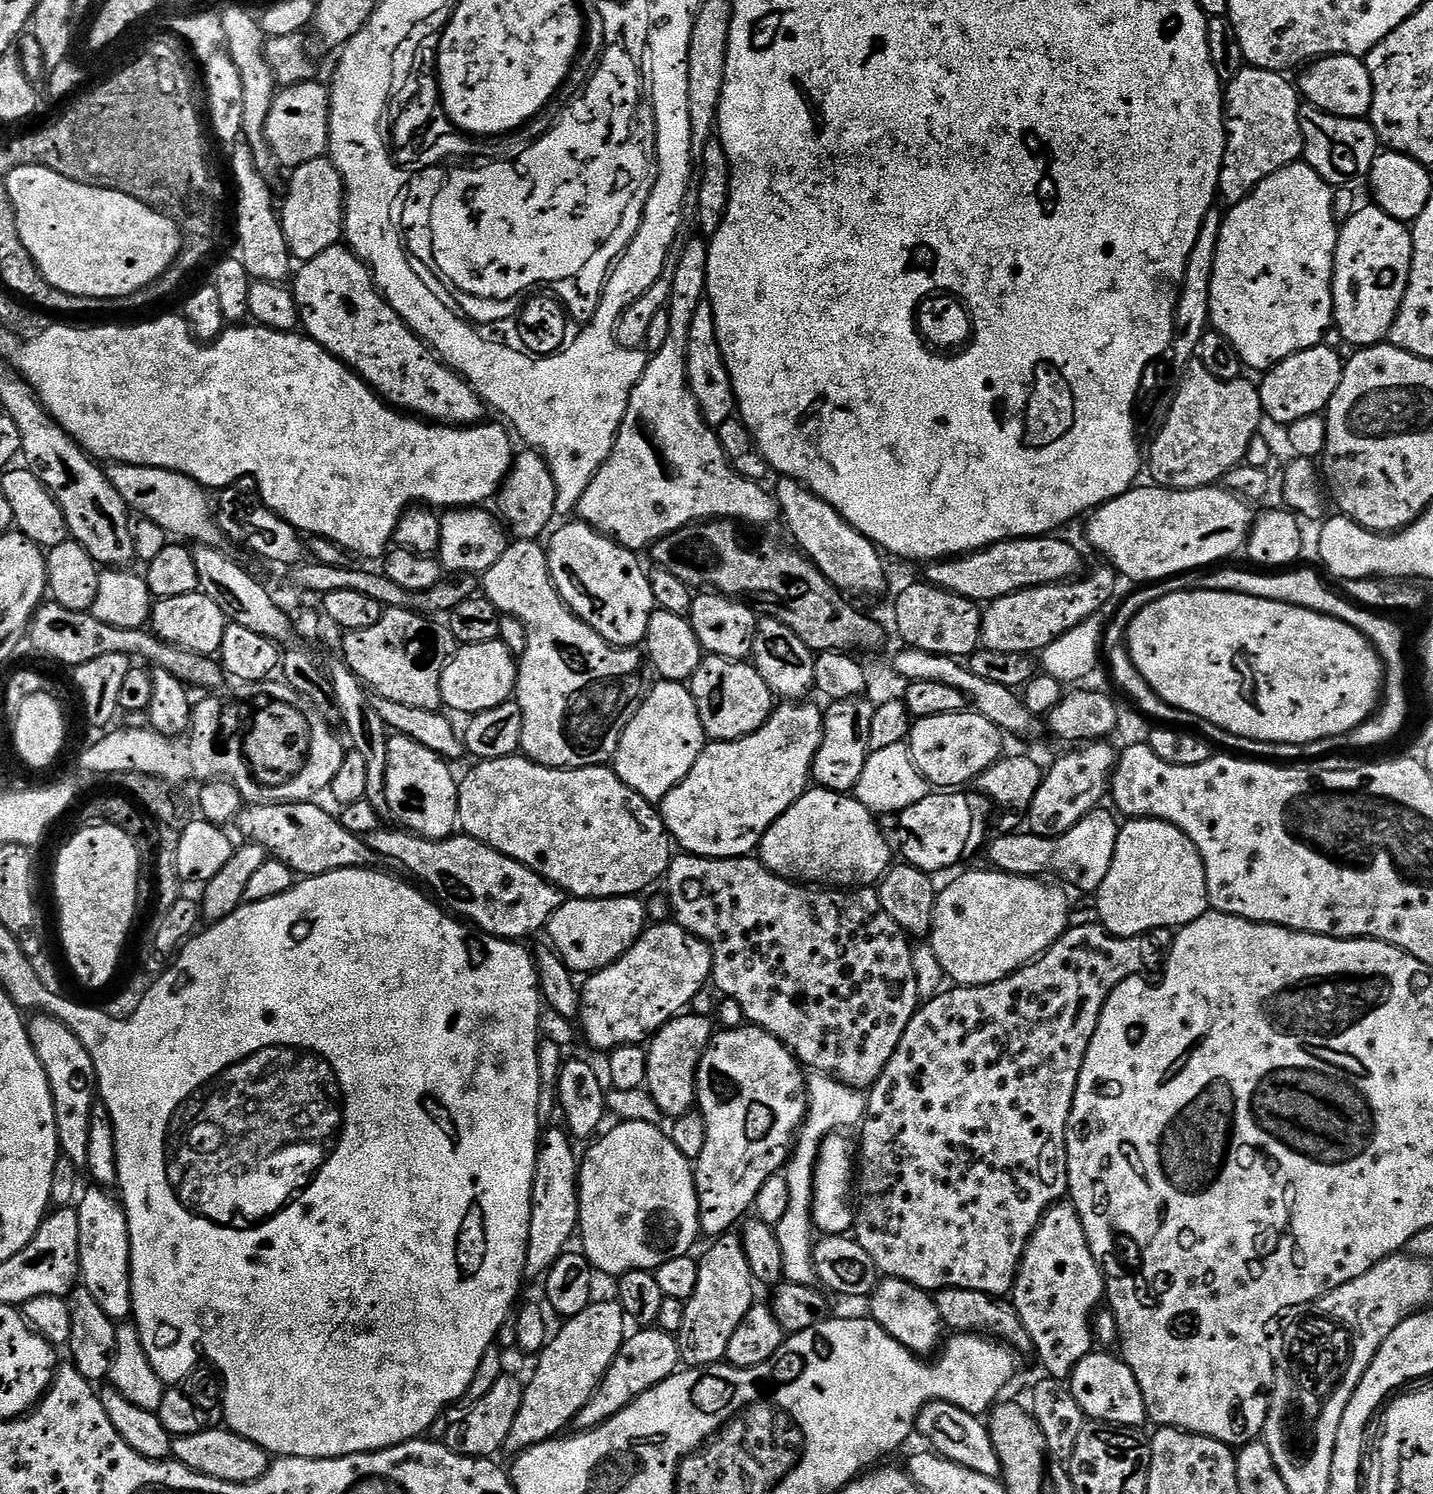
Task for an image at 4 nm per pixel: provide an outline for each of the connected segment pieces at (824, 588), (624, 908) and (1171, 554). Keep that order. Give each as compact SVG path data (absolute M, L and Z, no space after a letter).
M709 520L699 524L689 524L687 528L679 528L677 532L672 532L665 536L663 540L657 540L650 549L650 555L656 559L655 563L667 570L670 574L674 574L676 578L682 582L686 582L689 588L693 590L711 590L722 596L731 596L745 604L749 608L755 610L761 617L777 619L784 626L789 627L809 647L810 651L815 654L822 652L843 652L849 654L859 654L858 652L876 652L884 644L884 628L876 620L871 620L868 616L863 616L854 605L851 604L849 597L834 585L824 575L821 574L819 568L808 559L807 556L801 554L795 547L787 548L784 544L779 544L776 540L755 540L752 536L747 536L744 532L739 532L737 525L731 520Z
M609 896L606 900L568 898L562 910L552 915L546 936L552 939L551 947L573 973L591 974L625 956L630 946L634 946L644 935L649 920L645 901L634 896Z
M1133 486L1129 492L1106 502L1087 517L1088 540L1096 552L1105 556L1107 563L1115 568L1121 577L1137 580L1143 586L1154 580L1176 578L1179 572L1208 570L1221 562L1228 562L1236 551L1243 549L1252 531L1254 512L1235 492L1223 486L1207 488L1140 488Z

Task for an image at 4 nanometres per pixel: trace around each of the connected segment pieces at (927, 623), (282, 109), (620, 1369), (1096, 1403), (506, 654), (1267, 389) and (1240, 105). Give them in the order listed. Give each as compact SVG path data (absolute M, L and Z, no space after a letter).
M912 584L896 596L896 628L909 648L939 656L967 658L981 647L981 626L982 608L977 601L947 592L935 584Z
M320 82L295 84L277 91L276 99L270 106L270 118L264 123L264 137L276 155L277 165L291 170L306 162L314 162L314 158L324 156L328 151L330 138L330 112L332 97L329 89Z
M648 1326L629 1335L620 1347L620 1353L614 1358L610 1370L603 1382L597 1386L595 1394L586 1402L586 1406L576 1415L575 1427L580 1430L591 1430L605 1424L612 1416L617 1416L633 1400L656 1388L666 1378L670 1378L681 1367L680 1348L676 1336L663 1332L659 1326Z
M1093 1350L1086 1358L1082 1358L1082 1362L1076 1364L1070 1377L1071 1399L1082 1406L1089 1421L1140 1428L1148 1420L1142 1386L1138 1386L1138 1378L1134 1378L1134 1370L1130 1370L1128 1363L1119 1355L1111 1356L1108 1352L1111 1351Z
M500 639L457 647L456 655L442 674L443 707L467 714L494 710L494 706L502 706L513 699L517 675L517 657Z
M1327 343L1307 348L1281 364L1275 364L1263 373L1264 381L1259 381L1260 401L1264 407L1265 417L1276 424L1289 426L1307 416L1320 416L1334 398L1334 390L1338 390L1338 382L1342 382L1345 361Z
M1246 66L1238 73L1233 80L1227 81L1226 84L1226 131L1228 134L1228 148L1224 152L1224 168L1220 171L1220 190L1219 195L1225 200L1225 205L1231 206L1242 202L1242 198L1246 198L1263 182L1266 178L1270 178L1270 174L1274 174L1278 170L1282 170L1286 166L1297 163L1304 154L1304 139L1302 138L1302 126L1300 125L1300 110L1302 107L1302 96L1298 91L1297 85L1288 81L1287 75L1279 72L1271 72L1265 68L1254 68Z

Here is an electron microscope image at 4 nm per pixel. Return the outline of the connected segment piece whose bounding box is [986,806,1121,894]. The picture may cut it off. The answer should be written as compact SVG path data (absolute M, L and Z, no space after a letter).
M1101 806L1095 808L1090 814L1086 814L1086 818L1082 818L1082 822L1078 822L1078 826L1074 826L1070 830L1066 830L1066 834L1061 836L1033 836L1031 834L1000 834L997 835L997 840L993 839L991 843L987 845L986 853L988 852L988 860L993 869L1009 872L1011 876L1031 876L1033 878L1043 877L1045 874L1043 872L1053 872L1056 876L1061 876L1064 880L1069 880L1072 884L1077 884L1082 891L1088 892L1088 894L1094 894L1102 886L1102 882L1106 882L1106 874L1110 874L1110 862L1114 862L1114 846L1118 846L1118 834L1120 833L1121 821L1119 819L1115 820L1110 813L1107 812L1107 807Z

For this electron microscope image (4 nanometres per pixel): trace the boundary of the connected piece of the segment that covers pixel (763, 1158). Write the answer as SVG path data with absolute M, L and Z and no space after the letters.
M743 1027L732 1028L729 1032L717 1031L713 1035L696 1075L698 1111L706 1122L706 1150L695 1169L696 1193L700 1199L700 1231L711 1238L731 1233L735 1229L732 1227L753 1211L762 1182L777 1175L792 1159L798 1133L810 1111L808 1081L800 1061L765 1028Z

